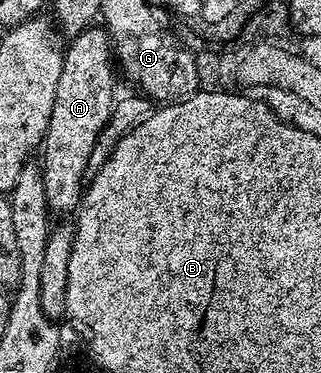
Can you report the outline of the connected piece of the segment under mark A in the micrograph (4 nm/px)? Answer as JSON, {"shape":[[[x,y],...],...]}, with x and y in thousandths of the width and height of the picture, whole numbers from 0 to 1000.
{"shape":[[[287,72],[277,78],[259,78],[237,94],[237,99],[218,102],[215,118],[221,121],[193,145],[196,177],[190,180],[190,212],[178,212],[178,265],[165,265],[165,308],[153,308],[153,340],[146,343],[146,359],[134,367],[134,386],[128,391],[128,413],[134,410],[134,432],[128,429],[128,450],[134,458],[134,488],[140,491],[140,534],[146,536],[150,552],[174,574],[209,571],[218,566],[243,563],[252,547],[252,531],[265,517],[265,483],[259,485],[259,472],[274,464],[287,450],[283,418],[293,424],[299,418],[308,394],[308,365],[321,357],[321,343],[346,324],[346,300],[358,295],[358,273],[364,268],[364,247],[358,249],[358,196],[364,206],[364,185],[352,172],[352,113],[330,80],[321,72]]]}

